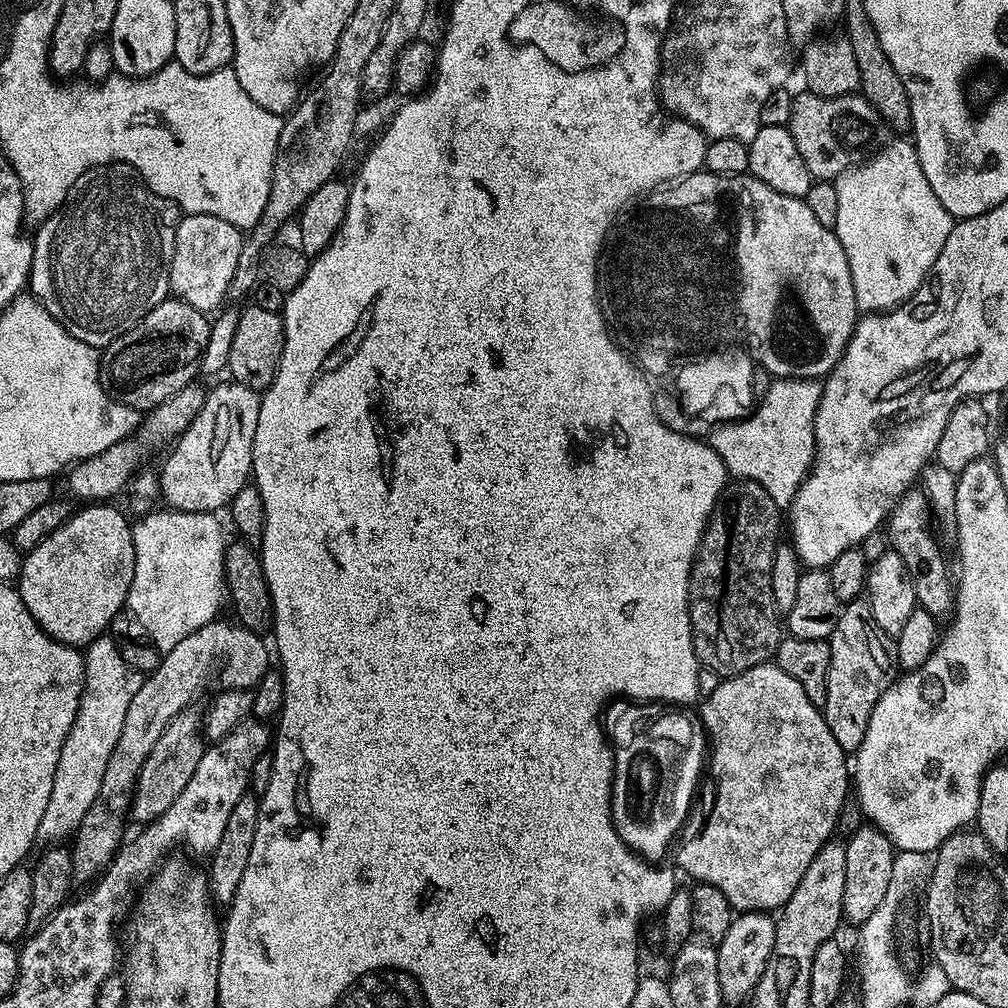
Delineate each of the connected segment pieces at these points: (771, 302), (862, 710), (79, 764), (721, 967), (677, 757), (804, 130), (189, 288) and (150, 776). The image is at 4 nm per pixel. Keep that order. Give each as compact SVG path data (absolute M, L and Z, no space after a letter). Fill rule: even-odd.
M701 170L693 176L685 176L683 180L646 192L631 201L613 220L608 236L604 239L604 247L600 250L600 263L596 265L596 294L600 301L600 313L604 316L604 323L608 325L613 337L641 369L653 377L662 375L679 356L691 357L693 354L703 353L711 349L708 348L711 344L720 344L723 340L741 340L753 361L759 367L761 364L766 371L773 372L773 377L789 380L824 378L834 370L834 366L842 358L858 319L850 266L846 262L846 254L835 231L822 226L822 222L814 218L807 199L782 194L751 174L719 176Z
M867 599L845 603L840 610L838 626L830 637L830 674L826 682L826 702L822 709L826 726L846 754L855 753L866 738L866 728L878 698L891 688L898 676L896 641L878 626L874 610Z
M111 635L99 636L87 645L84 653L84 692L74 725L59 754L50 800L38 824L37 841L42 844L58 844L66 837L69 839L81 824L86 811L93 805L102 786L106 763L122 732L127 707L138 694L143 680L143 675L134 671L122 658Z
M741 912L733 915L730 930L718 942L718 978L725 1005L740 1004L751 997L772 957L776 938L776 920L767 912Z
M644 702L639 706L628 707L632 708L625 712L612 707L606 712L606 732L616 758L612 775L612 821L616 824L618 834L633 852L640 853L649 862L660 862L668 852L668 843L688 820L688 811L692 808L692 799L700 784L700 771L706 768L704 722L695 711L684 706ZM651 784L656 784L653 792L648 789Z
M801 90L800 93L797 91L792 98L792 110L786 127L794 138L794 146L798 146L798 154L802 154L802 162L806 162L806 170L810 170L810 174L820 182L835 181L843 172L861 163L869 150L879 149L890 136L890 129L878 110L865 96L859 94L822 98L807 90Z
M210 214L185 215L176 227L174 258L170 266L171 291L194 306L194 310L205 314L215 313L225 303L224 295L230 286L230 278L234 278L238 254L242 254L243 245L241 229L230 222Z
M189 706L177 714L166 726L166 730L162 730L162 738L154 742L154 750L150 750L146 762L142 762L142 770L132 792L130 816L133 821L158 820L162 814L166 814L166 810L170 810L170 806L174 806L178 794L186 790L186 782L194 778L194 766L198 766L206 747L206 740L202 735L202 716L196 710Z

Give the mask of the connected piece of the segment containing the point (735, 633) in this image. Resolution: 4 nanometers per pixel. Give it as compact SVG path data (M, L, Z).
M740 480L736 482L736 485L734 484L735 483L721 496L720 501L717 502L716 508L712 512L712 517L708 519L708 525L703 528L700 538L700 549L694 553L692 585L686 595L688 605L690 606L692 637L694 638L694 646L696 647L696 657L700 659L701 665L703 665L705 669L713 668L718 674L717 677L720 678L736 676L739 672L745 672L759 664L769 663L769 661L775 657L782 639L782 613L776 608L774 590L770 584L770 574L774 566L776 545L781 543L782 540L782 536L780 536L780 516L782 516L782 509L774 502L774 498L770 498L770 494L766 494L766 490L762 490L760 484L755 484L752 480Z

